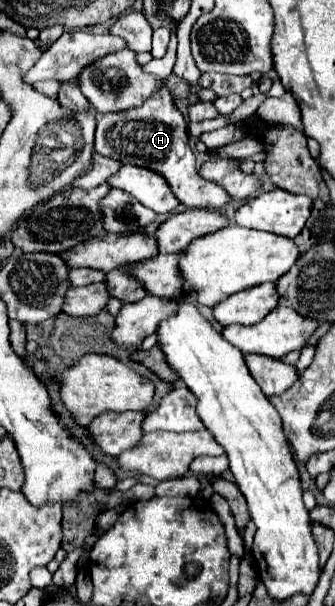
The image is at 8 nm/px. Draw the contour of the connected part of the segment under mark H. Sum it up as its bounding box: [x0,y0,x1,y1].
[94,33,230,207]

